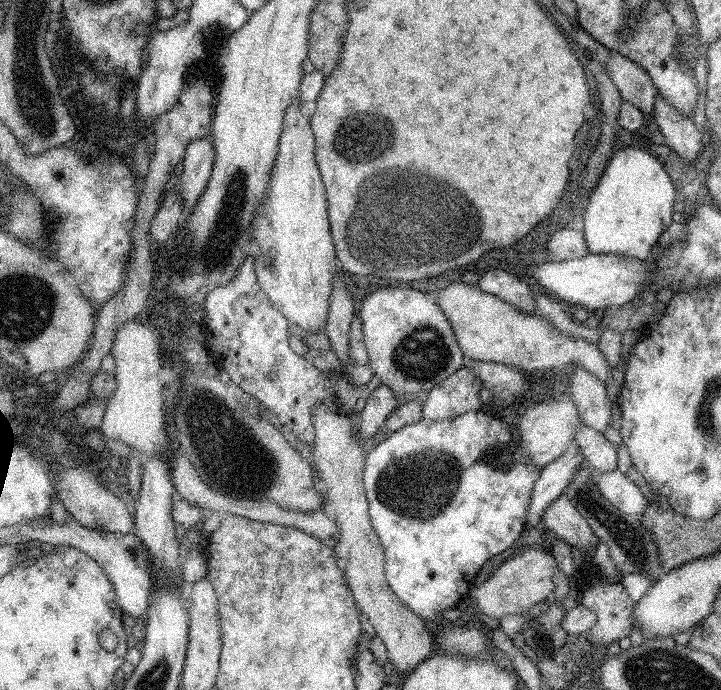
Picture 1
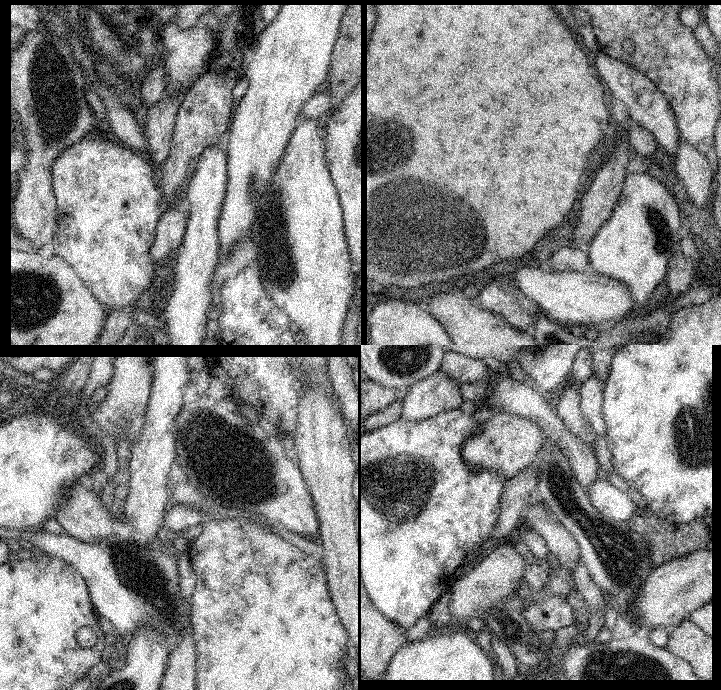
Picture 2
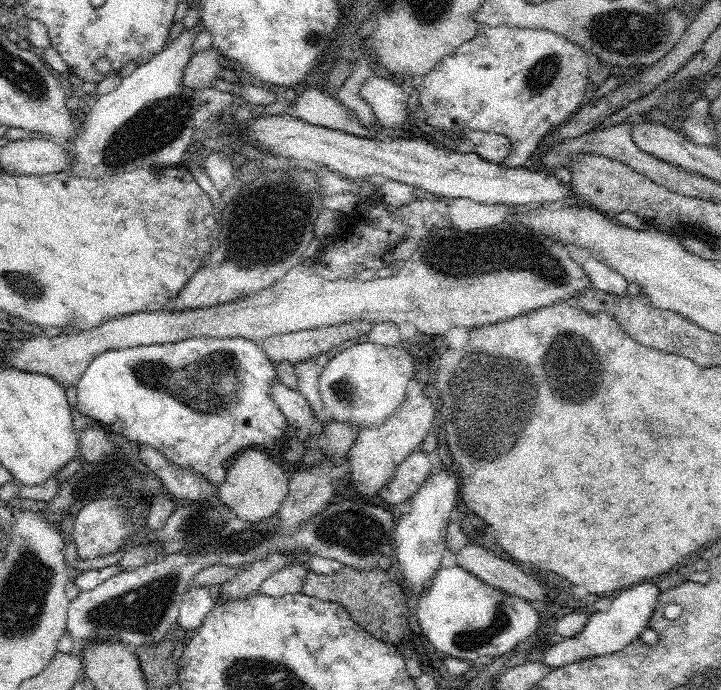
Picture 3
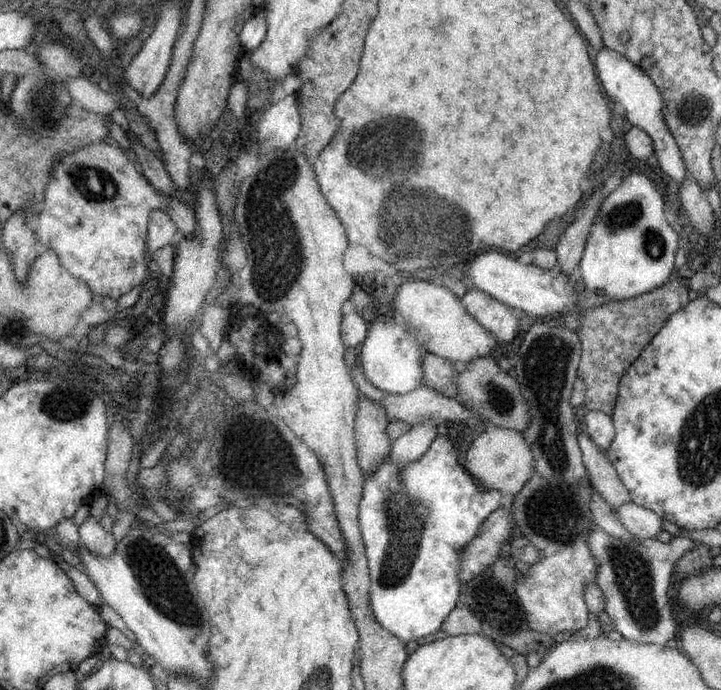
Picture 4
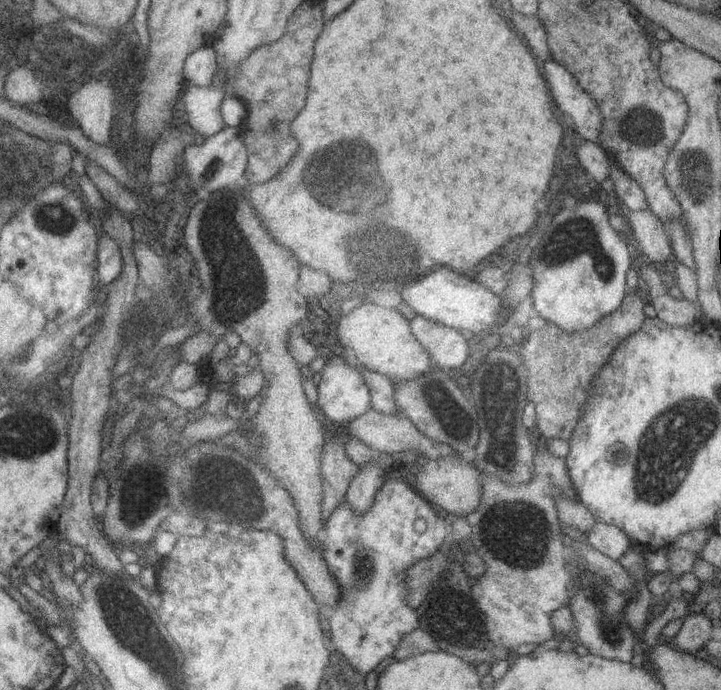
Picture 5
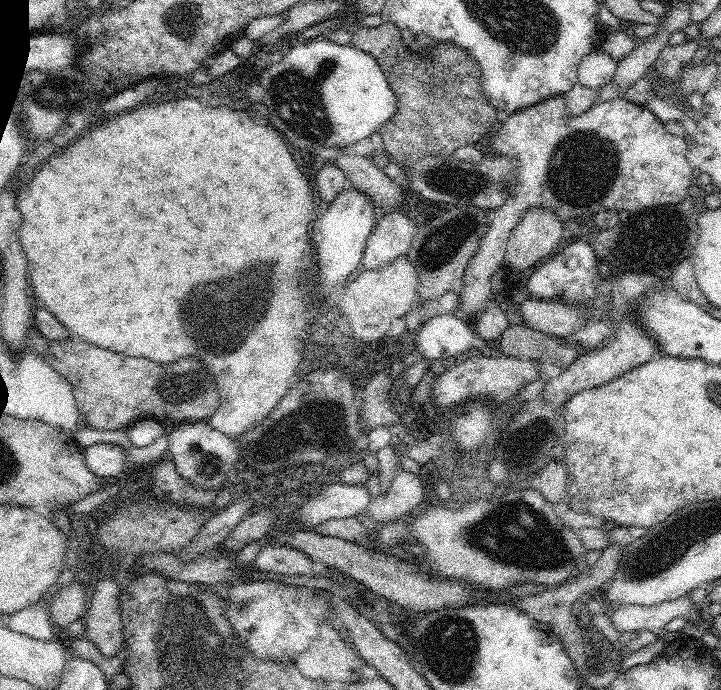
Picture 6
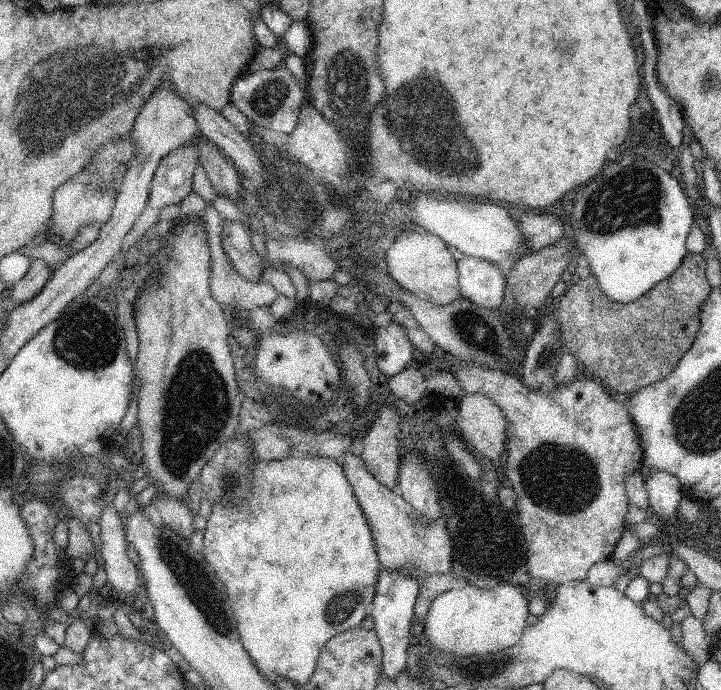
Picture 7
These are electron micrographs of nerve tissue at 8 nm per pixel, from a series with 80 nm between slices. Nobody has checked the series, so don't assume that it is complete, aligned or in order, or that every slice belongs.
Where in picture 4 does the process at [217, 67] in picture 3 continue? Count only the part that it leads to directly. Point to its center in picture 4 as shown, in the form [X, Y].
[92, 533]

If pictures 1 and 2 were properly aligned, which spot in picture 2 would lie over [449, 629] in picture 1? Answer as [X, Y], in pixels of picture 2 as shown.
[423, 624]

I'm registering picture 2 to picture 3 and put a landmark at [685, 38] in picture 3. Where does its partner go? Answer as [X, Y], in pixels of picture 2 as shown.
[57, 44]

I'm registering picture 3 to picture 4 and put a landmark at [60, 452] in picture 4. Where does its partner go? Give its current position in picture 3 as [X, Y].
[272, 40]

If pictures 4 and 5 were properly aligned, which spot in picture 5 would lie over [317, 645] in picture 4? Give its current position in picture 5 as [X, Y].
[280, 671]

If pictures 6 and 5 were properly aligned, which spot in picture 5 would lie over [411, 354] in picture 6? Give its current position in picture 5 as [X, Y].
[322, 372]

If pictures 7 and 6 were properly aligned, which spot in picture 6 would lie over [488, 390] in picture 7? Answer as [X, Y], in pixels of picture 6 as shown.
[494, 241]

